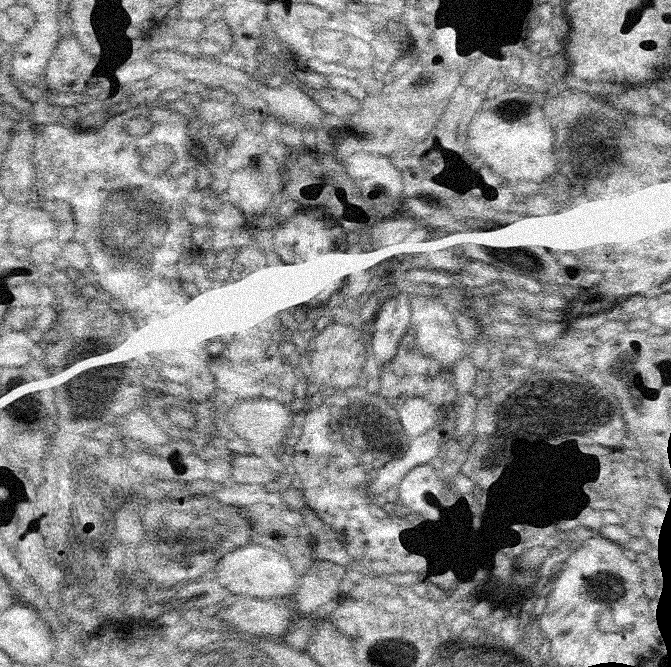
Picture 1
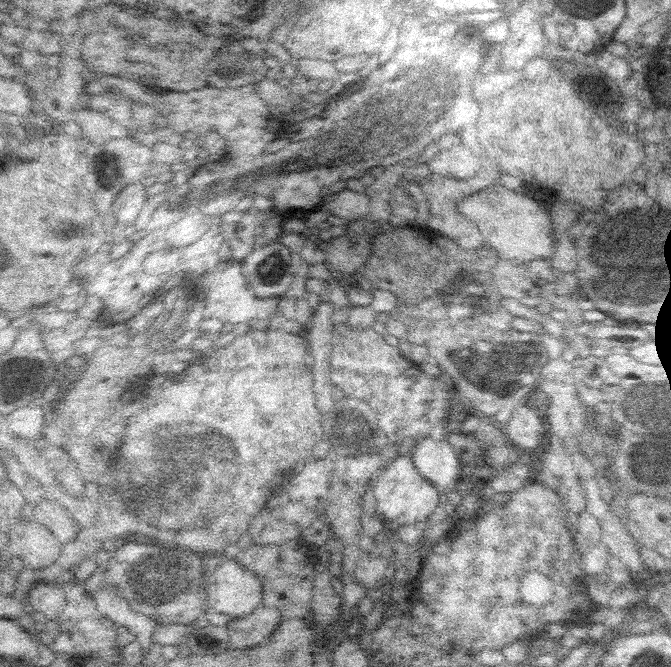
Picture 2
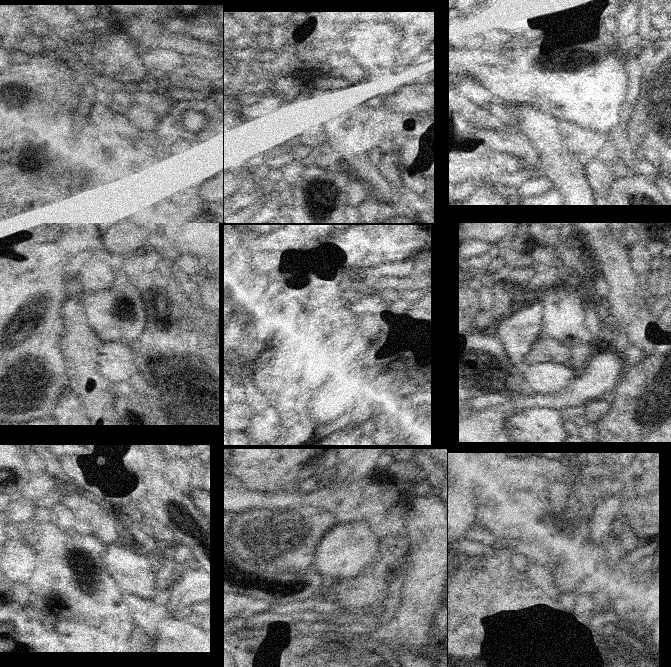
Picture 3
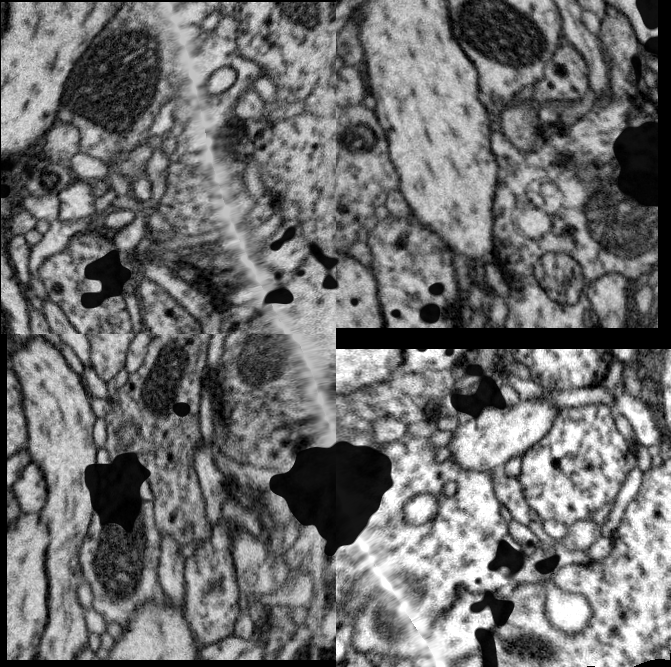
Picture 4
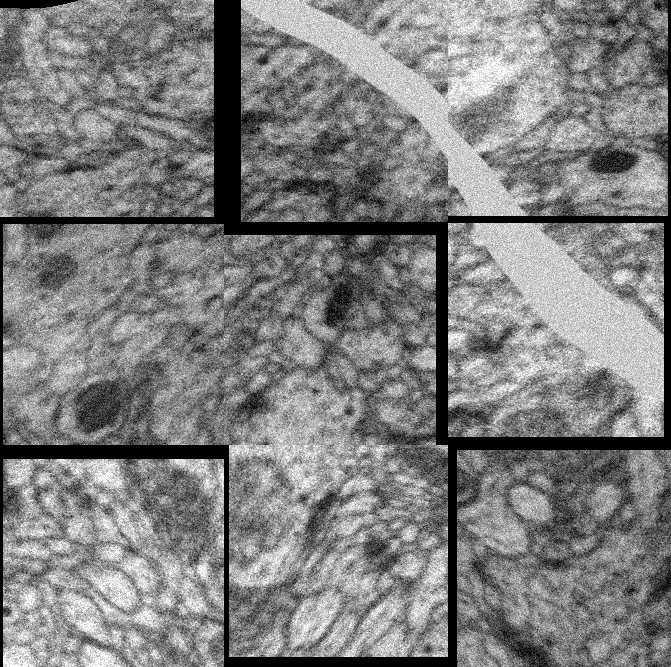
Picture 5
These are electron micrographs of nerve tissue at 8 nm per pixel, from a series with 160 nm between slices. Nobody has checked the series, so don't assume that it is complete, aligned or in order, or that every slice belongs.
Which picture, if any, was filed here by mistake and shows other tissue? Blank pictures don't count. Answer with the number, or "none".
4

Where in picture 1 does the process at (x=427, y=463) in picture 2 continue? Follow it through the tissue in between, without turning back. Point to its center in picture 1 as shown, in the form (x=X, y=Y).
(x=416, y=416)

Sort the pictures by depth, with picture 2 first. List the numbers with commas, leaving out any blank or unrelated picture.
2, 5, 3, 1

